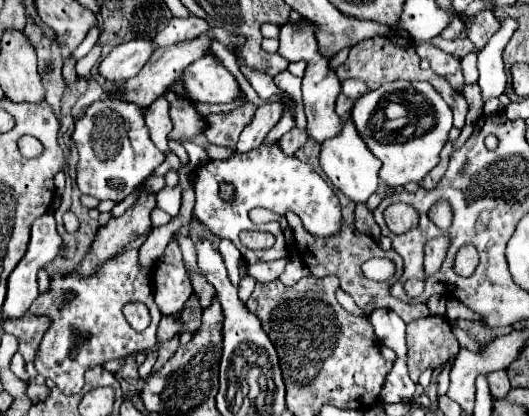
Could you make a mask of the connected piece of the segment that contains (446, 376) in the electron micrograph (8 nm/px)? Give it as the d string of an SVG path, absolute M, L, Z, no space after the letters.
M450 359L450 361L444 365L444 369L440 371L440 375L438 375L438 397L442 397L442 395L446 395L446 393L448 393L448 387L450 387L450 369L452 369L452 363L454 363L454 359Z

